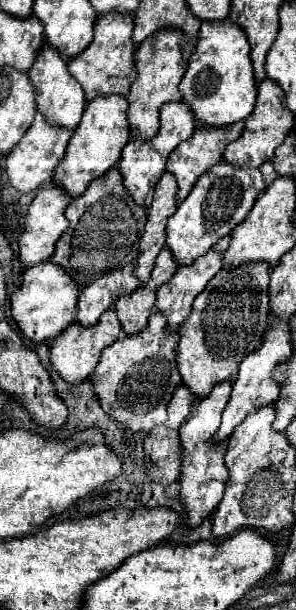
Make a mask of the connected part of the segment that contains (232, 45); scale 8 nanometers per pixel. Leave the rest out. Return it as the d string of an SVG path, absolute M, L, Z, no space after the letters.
M202 22L196 50L188 60L188 70L180 82L180 92L184 102L192 106L200 124L228 126L250 116L258 94L250 60L250 42L234 22Z

